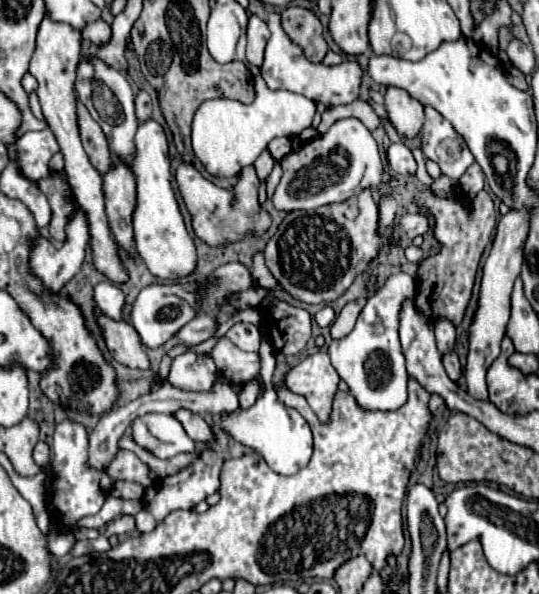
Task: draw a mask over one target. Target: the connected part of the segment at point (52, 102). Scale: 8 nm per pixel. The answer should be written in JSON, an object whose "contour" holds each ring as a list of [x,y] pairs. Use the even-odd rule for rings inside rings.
{"contour":[[[44,17],[38,29],[38,39],[36,39],[36,51],[30,61],[30,73],[36,77],[40,83],[38,87],[38,99],[42,105],[44,119],[54,133],[60,153],[64,157],[64,173],[68,177],[68,183],[72,187],[76,205],[80,211],[84,211],[88,219],[88,231],[90,231],[90,247],[92,247],[92,261],[94,267],[112,283],[126,283],[128,281],[128,271],[124,271],[124,263],[118,255],[118,245],[110,233],[108,217],[104,211],[104,191],[102,191],[102,177],[100,173],[90,165],[88,155],[84,153],[84,147],[80,143],[80,129],[76,123],[76,107],[78,107],[78,95],[74,89],[76,83],[76,63],[80,61],[80,51],[82,51],[82,35],[80,31],[72,29],[66,23],[56,23]]]}

